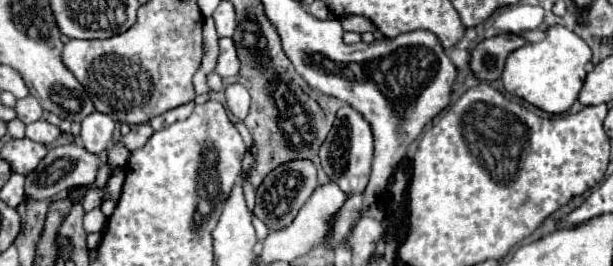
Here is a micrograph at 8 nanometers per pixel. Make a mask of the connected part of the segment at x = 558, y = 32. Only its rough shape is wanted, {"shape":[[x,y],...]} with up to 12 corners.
{"shape":[[565,26],[507,56],[509,94],[549,114],[579,96],[591,48]]}

